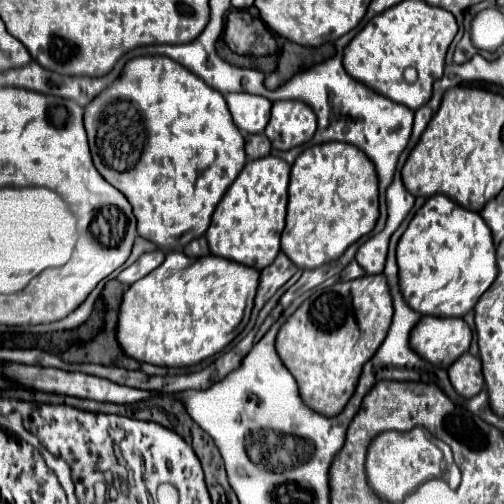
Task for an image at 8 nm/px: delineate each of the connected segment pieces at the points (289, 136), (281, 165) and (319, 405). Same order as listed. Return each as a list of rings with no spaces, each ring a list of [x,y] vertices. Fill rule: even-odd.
[[[278,100],[264,130],[274,150],[290,150],[308,142],[316,132],[316,114],[300,100]]]
[[[264,156],[248,160],[212,214],[212,224],[206,232],[210,252],[258,270],[272,264],[280,252],[280,234],[284,230],[288,202],[288,176],[290,166],[282,158]]]
[[[382,274],[338,282],[326,290],[312,292],[276,336],[276,352],[294,376],[302,402],[318,414],[336,416],[352,396],[364,362],[370,360],[386,338],[390,320],[392,298]]]

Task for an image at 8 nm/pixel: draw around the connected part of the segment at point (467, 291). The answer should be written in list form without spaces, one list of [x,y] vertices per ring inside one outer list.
[[[444,194],[430,196],[414,214],[398,248],[400,292],[406,304],[424,316],[464,316],[496,278],[492,232],[478,216]]]

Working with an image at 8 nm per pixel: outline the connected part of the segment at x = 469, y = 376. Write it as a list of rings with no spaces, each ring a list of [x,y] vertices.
[[[468,352],[462,354],[448,368],[448,376],[450,376],[454,390],[464,398],[476,396],[484,386],[484,378],[482,378],[482,370],[480,370],[480,358],[472,356]]]

